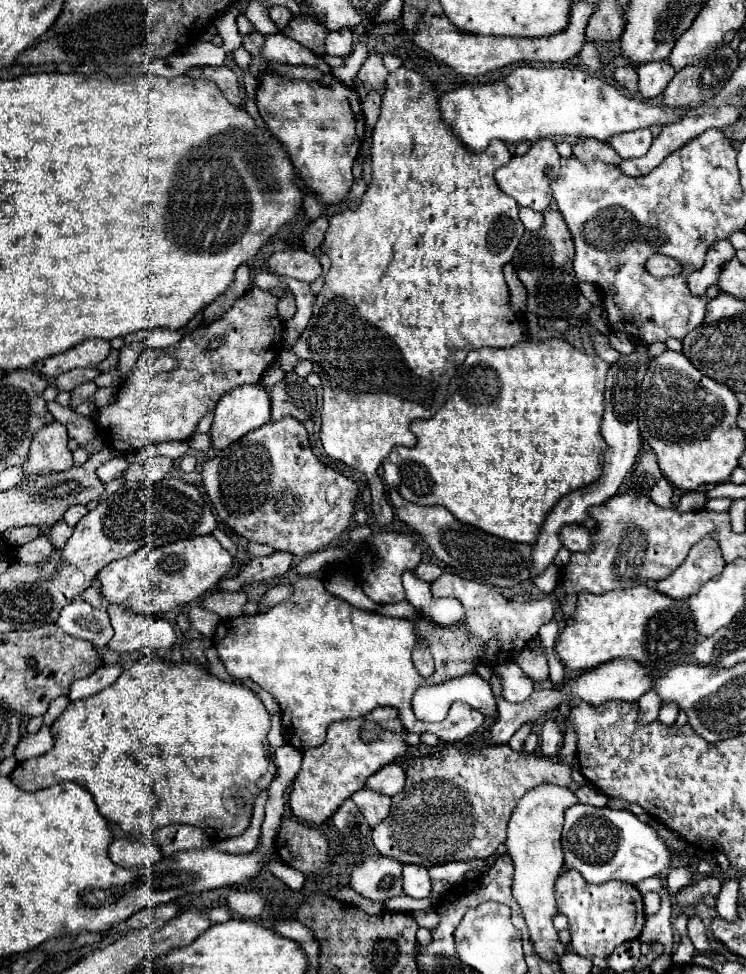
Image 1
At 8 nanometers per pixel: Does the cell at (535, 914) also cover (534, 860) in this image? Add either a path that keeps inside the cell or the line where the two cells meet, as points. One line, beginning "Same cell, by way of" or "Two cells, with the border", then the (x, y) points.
Same cell, by way of (532, 888)

